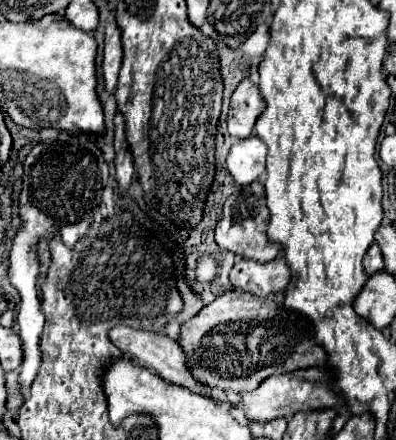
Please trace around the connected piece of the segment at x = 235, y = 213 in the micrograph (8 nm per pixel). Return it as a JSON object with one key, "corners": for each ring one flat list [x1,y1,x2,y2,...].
{"corners":[[254,181,252,185,238,189,236,193,232,193,226,199,222,219,216,225,216,243,222,249,226,249,242,259,254,259,254,261,268,263,278,257,280,245,268,241,266,225,268,225,268,209,266,209,266,201,264,201,264,187,262,187,262,183]]}

